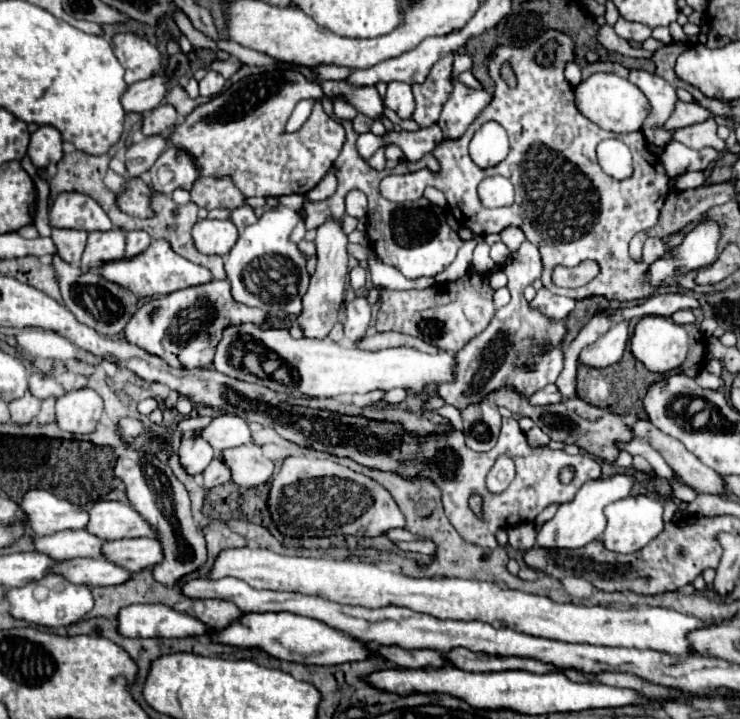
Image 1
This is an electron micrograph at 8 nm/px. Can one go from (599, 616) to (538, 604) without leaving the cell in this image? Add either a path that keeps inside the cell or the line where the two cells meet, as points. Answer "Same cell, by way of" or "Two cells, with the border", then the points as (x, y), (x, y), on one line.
Same cell, by way of (566, 617)

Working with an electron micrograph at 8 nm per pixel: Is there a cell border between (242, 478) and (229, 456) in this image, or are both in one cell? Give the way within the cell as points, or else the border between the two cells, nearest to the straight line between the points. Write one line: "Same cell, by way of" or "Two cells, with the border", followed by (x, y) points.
Same cell, by way of (240, 467)

